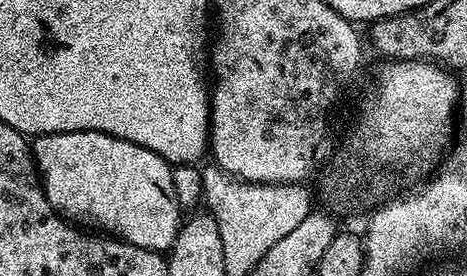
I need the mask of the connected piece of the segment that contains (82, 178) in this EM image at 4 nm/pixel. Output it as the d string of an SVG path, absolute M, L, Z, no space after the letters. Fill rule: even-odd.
M70 131L69 133L49 133L48 135L34 136L33 142L31 143L31 153L35 157L39 181L43 192L47 195L49 205L53 210L59 212L64 219L70 221L72 224L82 225L87 229L98 229L108 236L122 239L124 243L132 243L141 249L149 249L150 251L160 253L170 251L175 239L178 237L179 228L181 226L181 216L179 217L181 204L175 192L175 173L172 164L167 163L165 157L153 153L153 149L145 149L141 145L133 145L133 141L125 141L124 139L118 139L112 135L97 133L96 131Z

